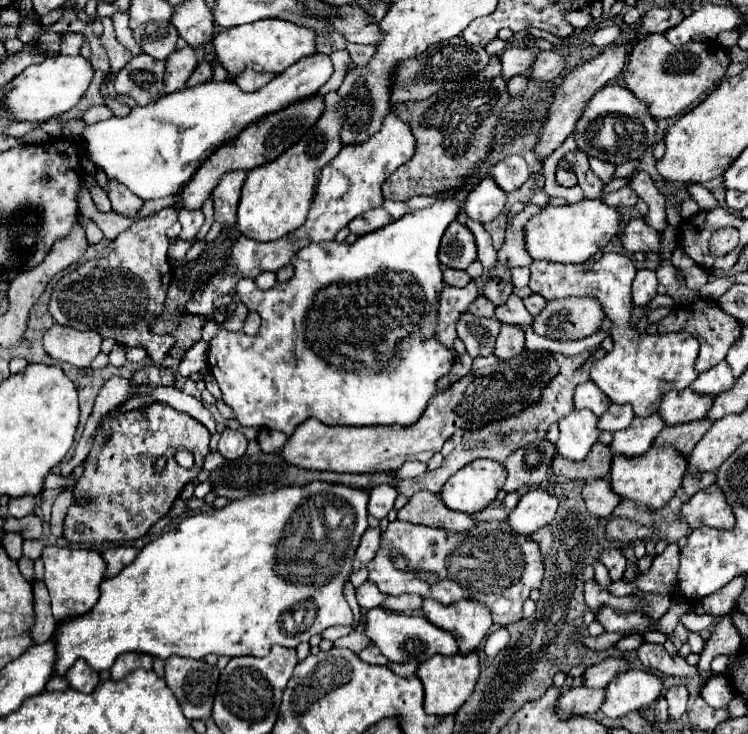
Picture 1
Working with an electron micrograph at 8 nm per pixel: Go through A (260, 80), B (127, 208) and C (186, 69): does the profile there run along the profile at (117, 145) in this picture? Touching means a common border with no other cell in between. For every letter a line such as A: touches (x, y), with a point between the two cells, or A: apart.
A: touches (252, 90)
B: touches (127, 187)
C: touches (172, 92)

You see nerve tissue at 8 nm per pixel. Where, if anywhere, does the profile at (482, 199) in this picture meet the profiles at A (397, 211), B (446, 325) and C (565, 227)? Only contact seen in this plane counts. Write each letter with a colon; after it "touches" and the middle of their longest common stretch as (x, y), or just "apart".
A: apart
B: apart
C: apart

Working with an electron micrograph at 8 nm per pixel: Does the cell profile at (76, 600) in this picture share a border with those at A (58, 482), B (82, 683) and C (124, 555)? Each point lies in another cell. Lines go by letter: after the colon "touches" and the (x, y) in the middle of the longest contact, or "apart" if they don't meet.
A: apart
B: apart
C: touches (105, 562)

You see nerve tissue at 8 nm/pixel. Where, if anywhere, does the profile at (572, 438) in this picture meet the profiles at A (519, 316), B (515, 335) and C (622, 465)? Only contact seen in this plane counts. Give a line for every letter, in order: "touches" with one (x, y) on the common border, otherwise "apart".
A: apart
B: apart
C: apart

